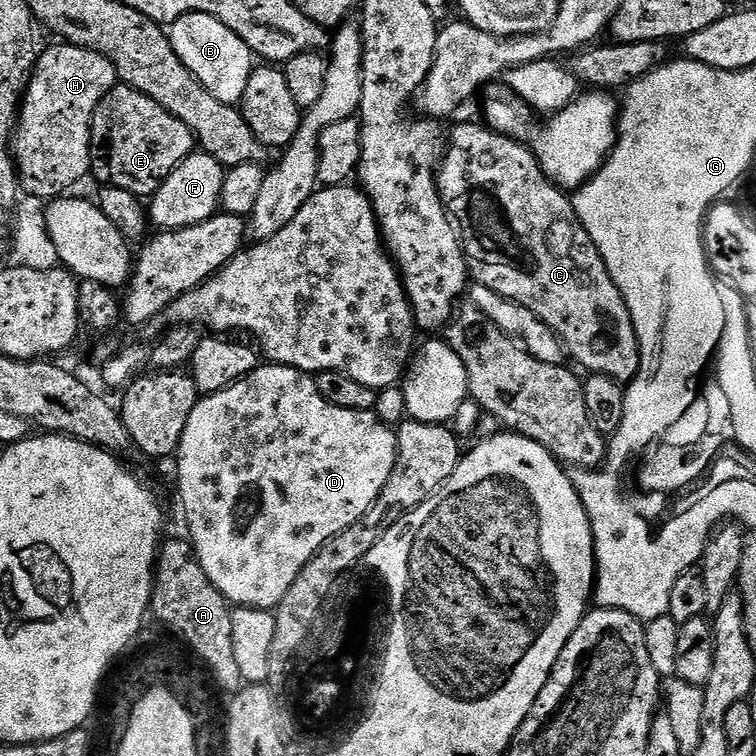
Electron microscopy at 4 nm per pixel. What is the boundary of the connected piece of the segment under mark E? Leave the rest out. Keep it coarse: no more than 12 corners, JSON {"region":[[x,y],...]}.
{"region":[[117,86],[92,116],[90,172],[151,198],[196,147],[186,122]]}

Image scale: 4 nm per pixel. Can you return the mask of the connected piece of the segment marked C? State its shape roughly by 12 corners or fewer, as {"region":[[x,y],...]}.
{"region":[[499,132],[449,133],[437,184],[475,283],[585,373],[640,373],[571,199]]}

